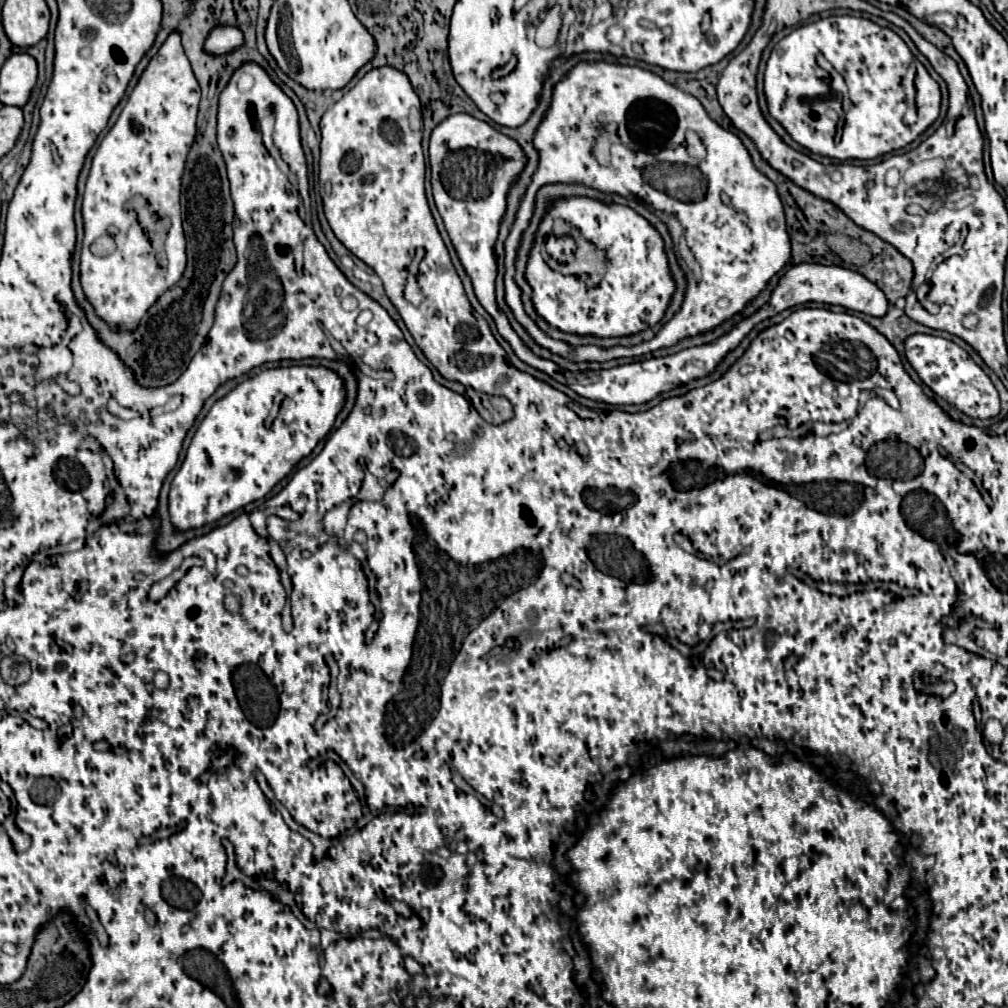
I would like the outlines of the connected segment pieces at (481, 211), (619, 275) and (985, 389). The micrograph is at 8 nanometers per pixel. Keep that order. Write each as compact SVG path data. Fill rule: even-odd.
M451 114L431 132L429 164L431 164L431 186L437 210L443 218L443 224L447 228L447 234L455 246L459 260L473 282L477 300L491 314L499 334L509 342L509 346L513 348L513 352L521 362L565 384L565 376L563 372L559 372L559 366L551 360L537 358L531 350L527 350L519 340L519 336L509 326L507 316L501 314L495 304L497 264L493 244L497 238L499 222L505 214L505 194L525 166L525 156L519 144L509 136L497 132L483 120L477 120L469 114Z
M561 196L547 204L545 216L541 218L539 228L535 232L535 244L529 252L525 280L533 290L531 300L537 314L549 326L567 334L597 338L635 336L659 324L675 294L675 280L665 254L665 242L657 228L629 206L615 202L605 204L589 196ZM555 220L565 220L571 226L577 226L599 248L607 250L609 270L597 290L587 288L585 282L579 278L561 276L543 262L541 244L545 246L545 252L559 264L573 262L573 240L565 234L555 236L551 234L551 230L547 230L547 226L553 226Z
M913 334L905 340L905 348L911 366L937 396L971 418L993 418L999 414L999 394L995 386L987 374L971 360L971 356L955 342L931 334Z

